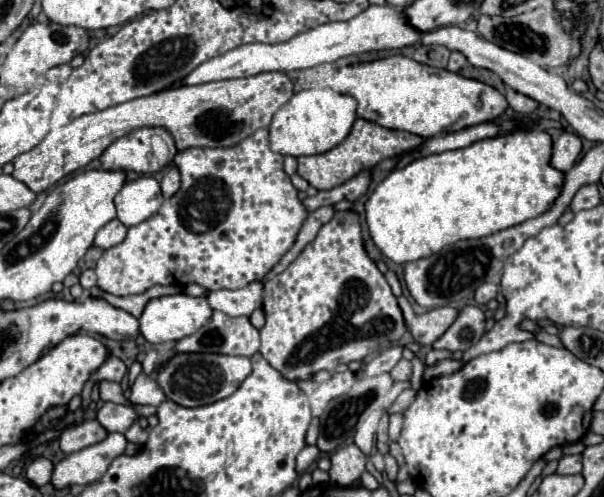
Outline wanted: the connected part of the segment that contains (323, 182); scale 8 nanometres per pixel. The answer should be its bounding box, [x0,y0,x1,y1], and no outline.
[298,119,424,191]

